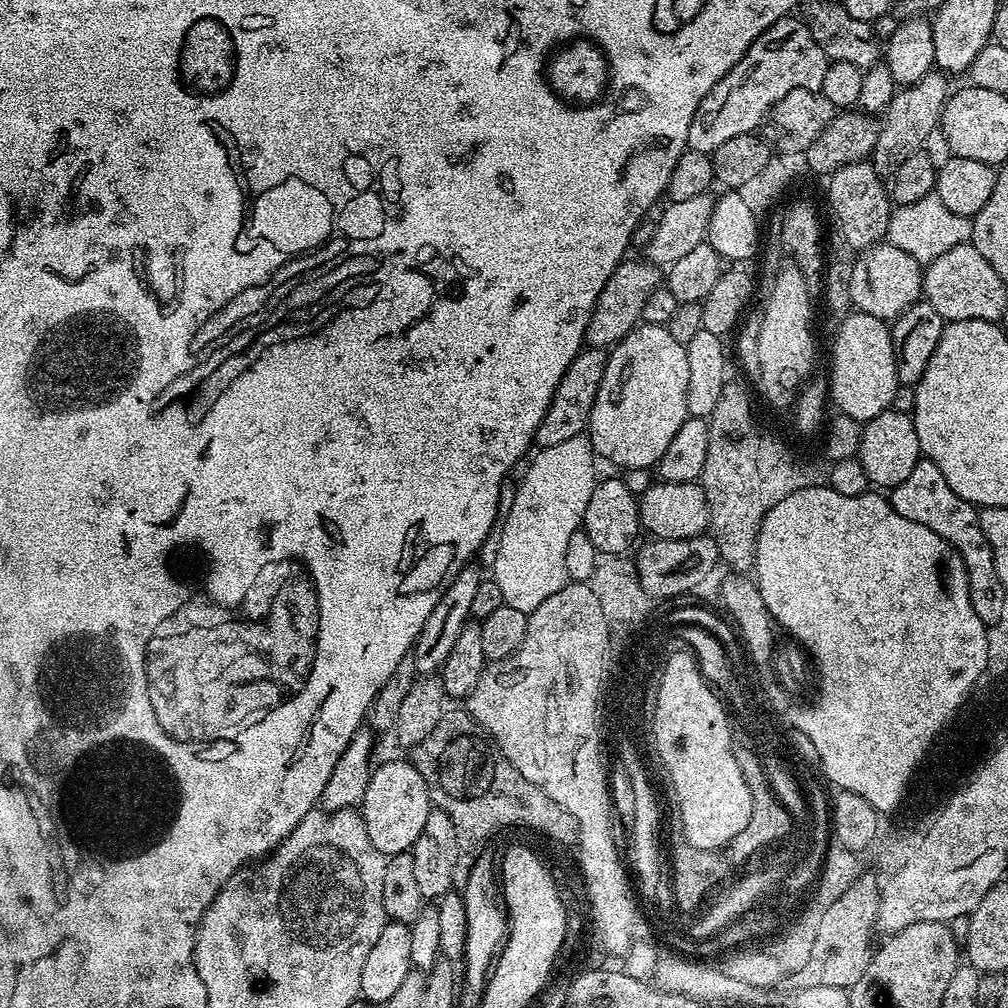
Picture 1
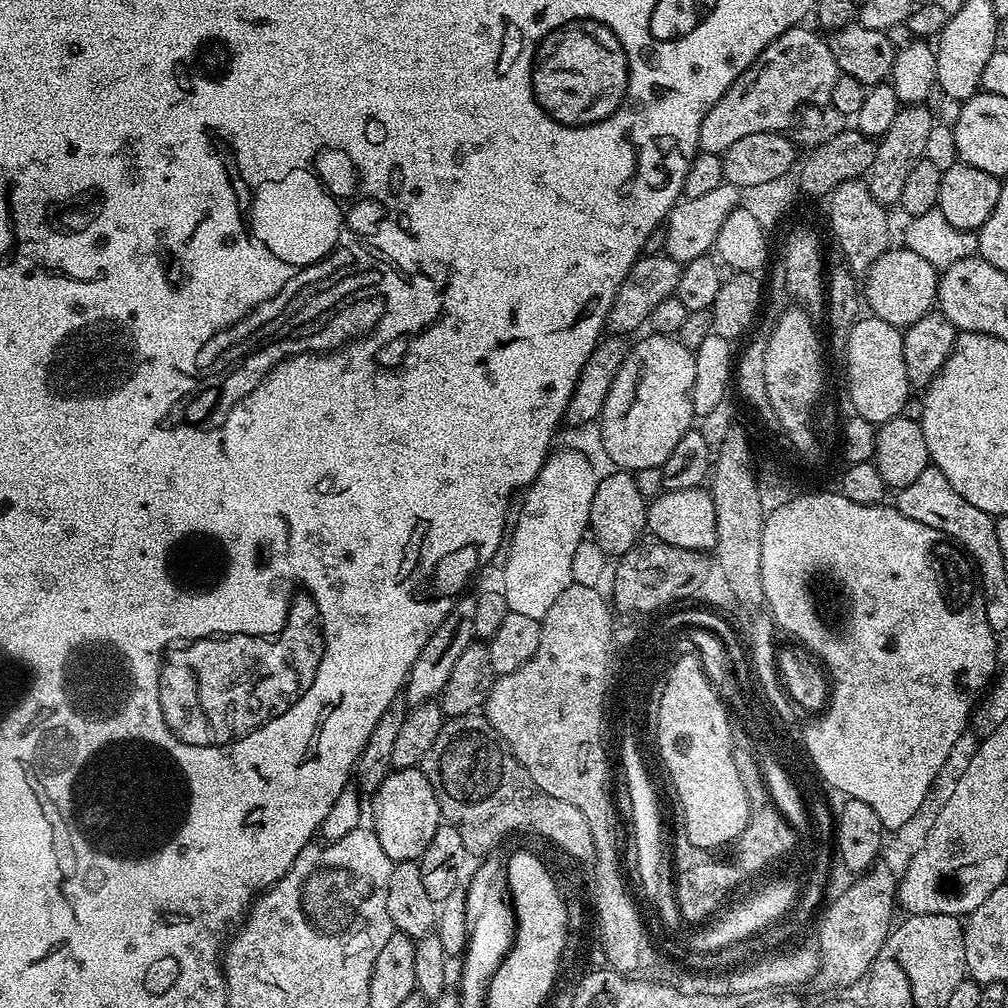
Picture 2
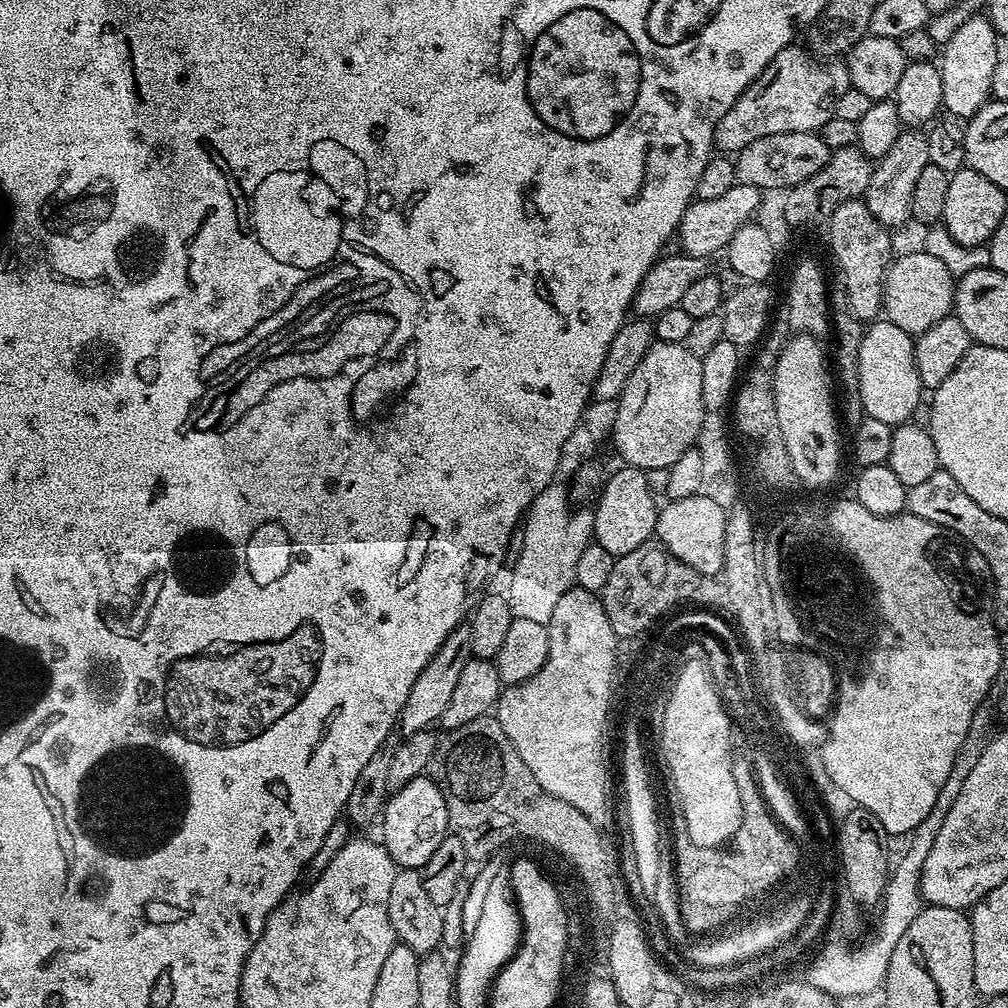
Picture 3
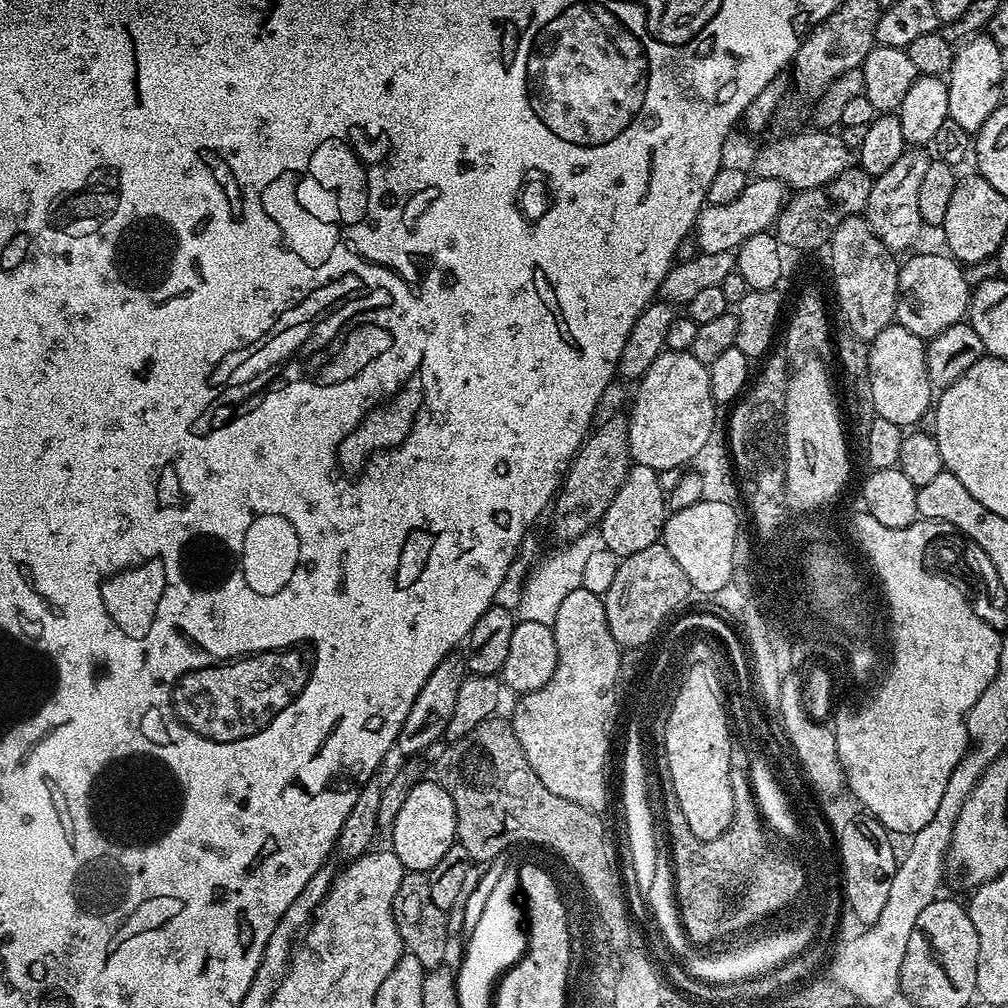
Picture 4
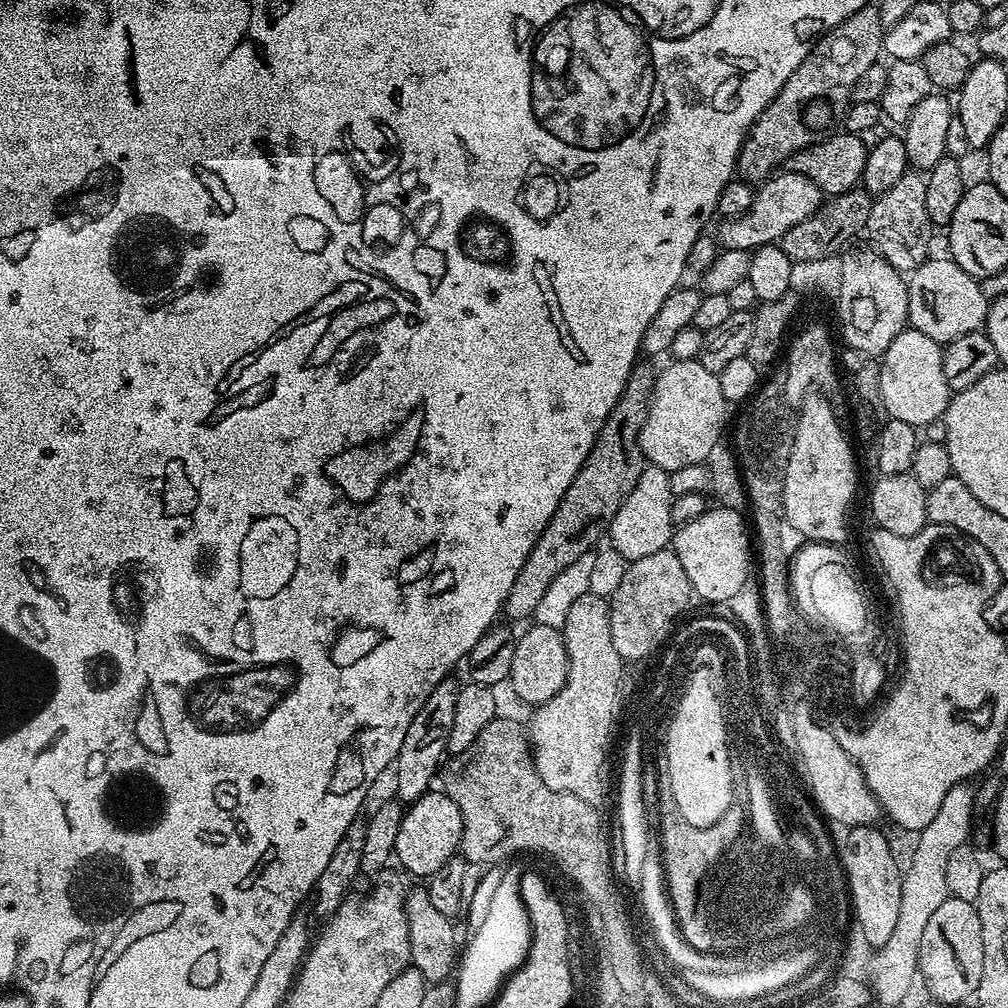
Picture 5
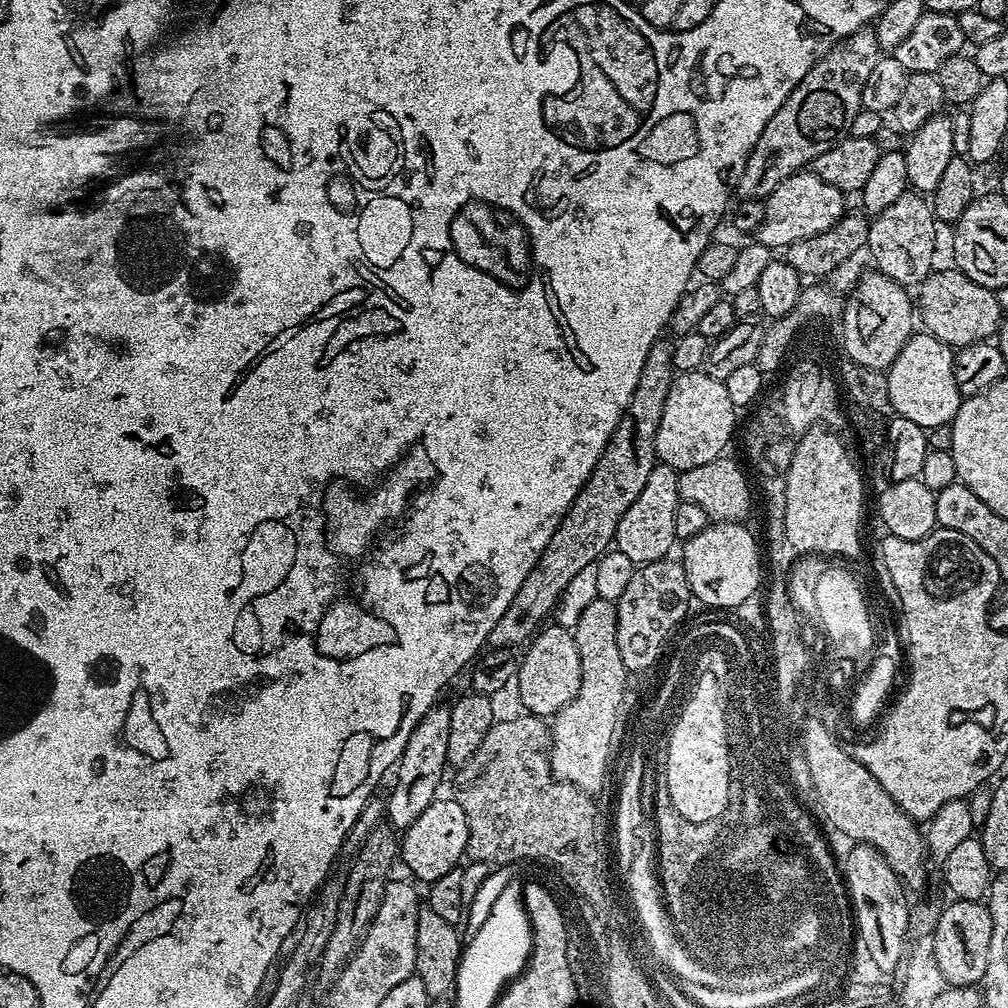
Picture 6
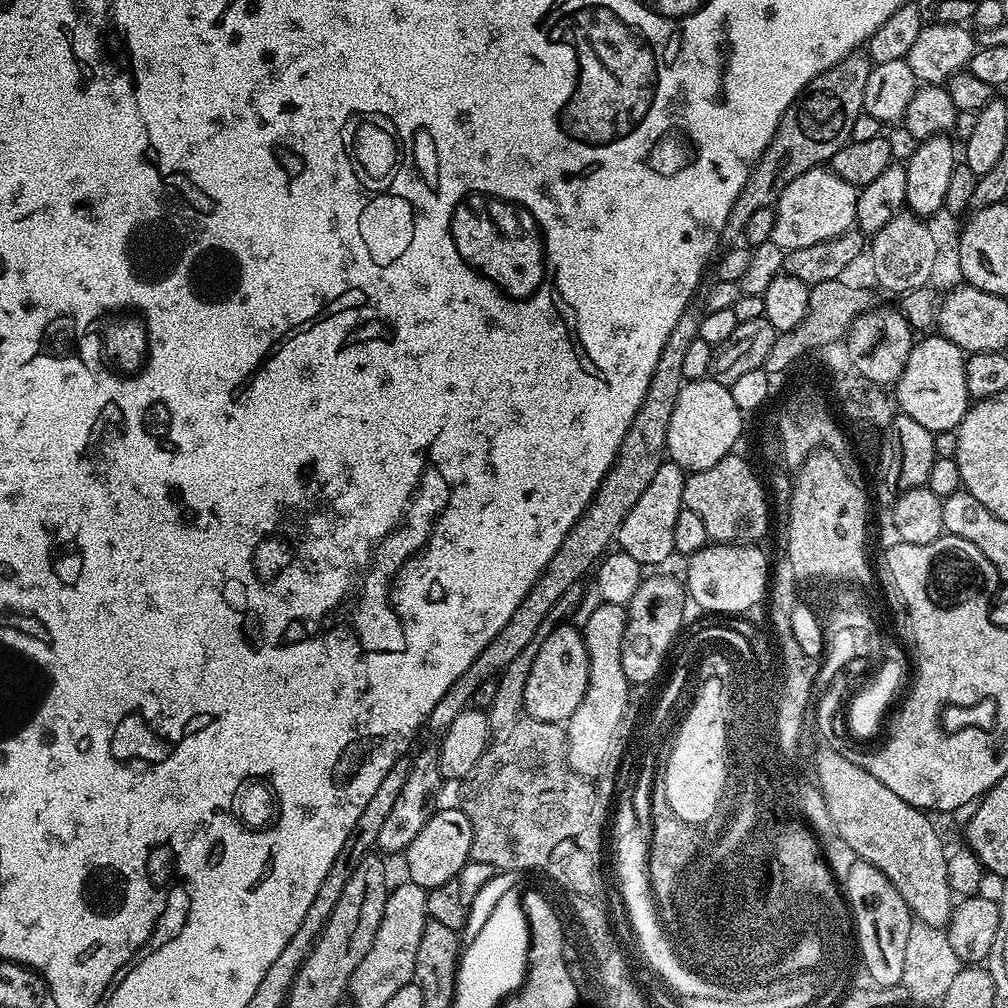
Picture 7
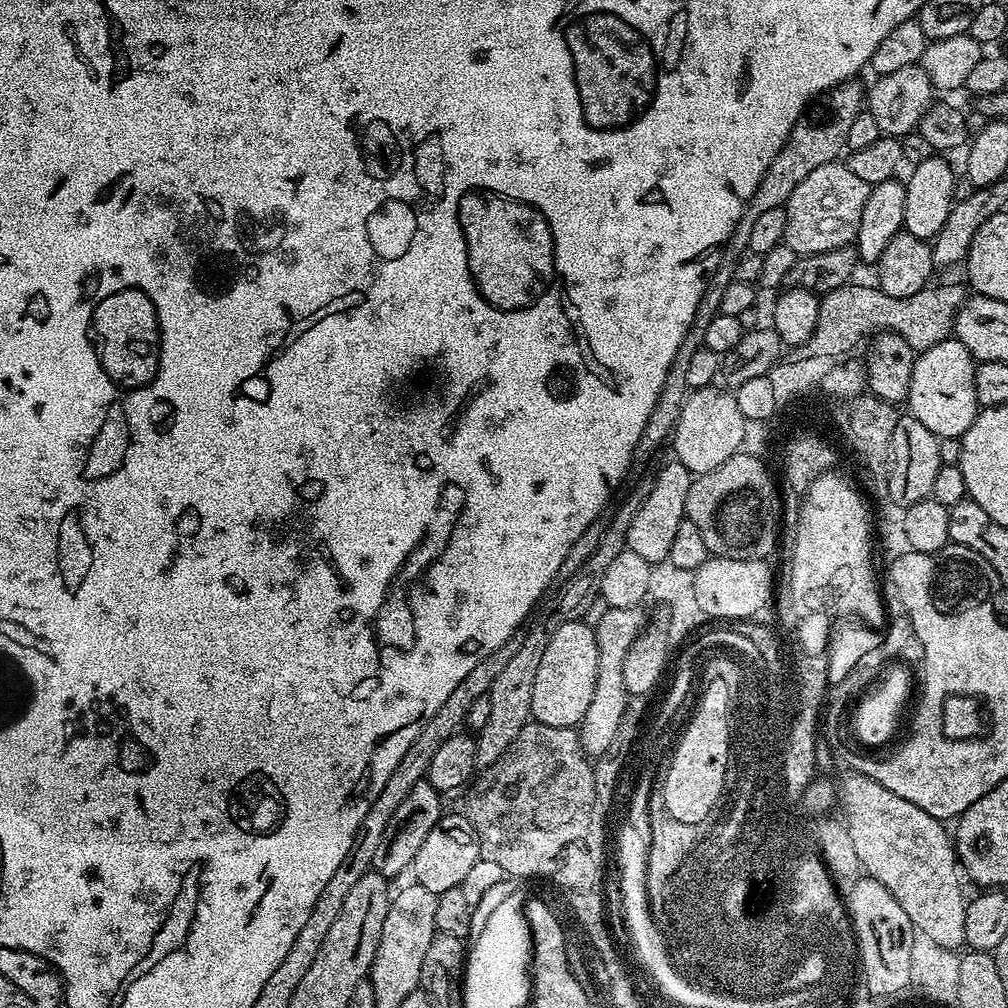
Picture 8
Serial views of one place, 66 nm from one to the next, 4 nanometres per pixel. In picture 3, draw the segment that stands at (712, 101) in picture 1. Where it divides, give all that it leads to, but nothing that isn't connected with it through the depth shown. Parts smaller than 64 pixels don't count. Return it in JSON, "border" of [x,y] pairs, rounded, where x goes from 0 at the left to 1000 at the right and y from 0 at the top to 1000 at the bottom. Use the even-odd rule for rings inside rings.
{"border":[[[787,42],[781,48],[772,50],[753,77],[711,121],[708,143],[715,152],[733,153],[744,141],[761,134],[813,132],[829,114],[831,97],[845,86],[840,66],[833,62],[818,62],[804,54],[801,47],[793,48],[792,45]]]}

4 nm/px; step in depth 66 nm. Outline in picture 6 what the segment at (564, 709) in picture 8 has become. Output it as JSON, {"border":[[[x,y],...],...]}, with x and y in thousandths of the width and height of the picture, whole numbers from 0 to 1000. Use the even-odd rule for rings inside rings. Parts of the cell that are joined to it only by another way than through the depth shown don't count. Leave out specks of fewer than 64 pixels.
{"border":[[[548,617],[537,622],[519,647],[520,652],[515,652],[510,676],[510,683],[516,686],[516,694],[520,697],[519,705],[537,712],[551,711],[575,688],[577,653],[571,632],[564,624]]]}

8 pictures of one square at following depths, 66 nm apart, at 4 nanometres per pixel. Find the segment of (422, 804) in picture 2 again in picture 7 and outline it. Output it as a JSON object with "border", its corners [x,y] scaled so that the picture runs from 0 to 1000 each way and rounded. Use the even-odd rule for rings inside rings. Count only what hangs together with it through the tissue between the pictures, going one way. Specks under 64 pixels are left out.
{"border":[[[459,801],[438,802],[430,805],[427,815],[419,819],[419,824],[411,831],[411,835],[407,835],[407,839],[399,849],[405,856],[404,872],[423,883],[453,872],[468,848],[468,820]]]}

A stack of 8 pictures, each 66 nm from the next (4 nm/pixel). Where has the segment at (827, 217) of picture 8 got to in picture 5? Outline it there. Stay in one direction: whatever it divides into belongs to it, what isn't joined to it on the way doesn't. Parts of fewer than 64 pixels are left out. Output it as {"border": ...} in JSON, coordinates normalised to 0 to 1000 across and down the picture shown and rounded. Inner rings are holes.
{"border":[[[774,169],[753,184],[746,195],[744,208],[740,212],[717,219],[714,226],[715,243],[745,251],[747,248],[770,242],[788,224],[800,220],[815,203],[813,187],[800,175],[785,169]],[[779,170],[779,171],[778,171]]]}

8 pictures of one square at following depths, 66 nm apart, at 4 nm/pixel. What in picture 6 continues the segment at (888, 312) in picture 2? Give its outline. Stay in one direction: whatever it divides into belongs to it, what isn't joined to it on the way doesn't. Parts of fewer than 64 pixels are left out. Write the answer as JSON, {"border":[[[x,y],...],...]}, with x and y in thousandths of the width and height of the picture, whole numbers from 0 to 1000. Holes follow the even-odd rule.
{"border":[[[941,264],[938,270],[926,268],[921,275],[913,279],[908,291],[907,302],[911,307],[911,317],[915,320],[916,328],[931,335],[945,347],[951,347],[979,338],[989,332],[994,311],[992,298],[987,289],[978,284],[970,284],[958,272]]]}

